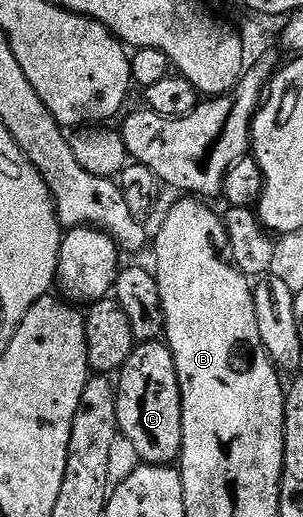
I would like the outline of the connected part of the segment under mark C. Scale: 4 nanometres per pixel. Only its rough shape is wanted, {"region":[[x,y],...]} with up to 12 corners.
{"region":[[141,342],[121,367],[120,435],[146,464],[181,455],[175,358]]}

